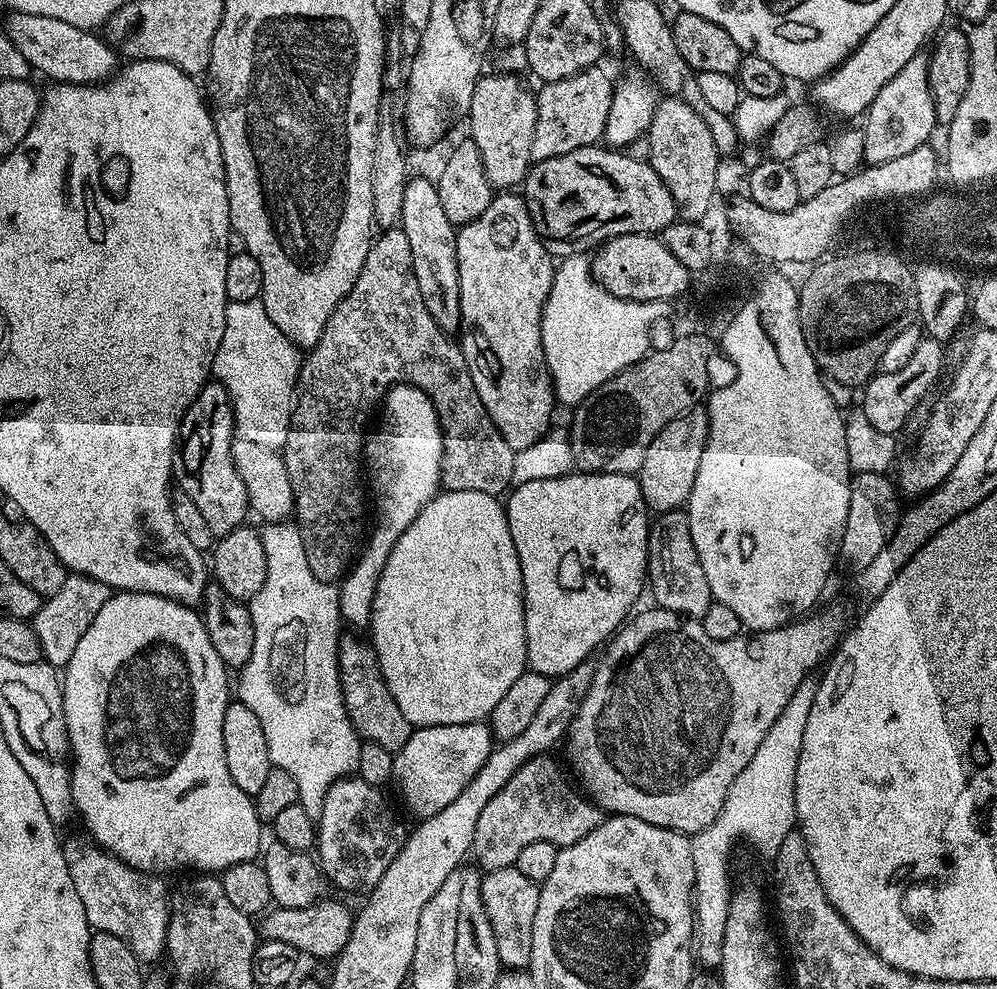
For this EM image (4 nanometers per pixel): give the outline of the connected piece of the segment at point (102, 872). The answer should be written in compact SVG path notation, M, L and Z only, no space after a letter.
M87 835L72 836L62 844L66 858L66 870L70 870L70 882L82 898L89 928L97 932L109 932L114 938L122 938L126 946L142 962L156 960L165 955L166 930L168 929L168 905L170 888L159 875L139 872L112 856Z

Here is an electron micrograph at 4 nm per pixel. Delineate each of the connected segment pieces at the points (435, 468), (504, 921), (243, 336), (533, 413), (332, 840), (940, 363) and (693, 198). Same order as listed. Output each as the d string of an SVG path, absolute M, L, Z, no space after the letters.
M395 384L386 393L388 417L384 425L376 433L367 437L363 459L366 461L366 480L370 485L370 496L376 499L376 525L371 525L370 535L361 547L353 565L339 581L340 618L345 625L353 624L356 628L367 629L372 618L374 590L378 586L378 578L382 574L382 566L386 566L386 558L390 558L390 550L398 542L400 535L407 530L410 522L418 518L420 511L441 491L440 467L444 453L444 435L440 429L440 419L436 407L425 392L418 390L413 384Z
M499 868L493 872L483 873L480 889L486 914L494 926L496 941L500 944L500 963L508 970L527 969L532 949L532 931L534 914L538 910L539 887L515 868Z
M260 299L250 302L234 302L229 300L226 306L226 326L222 330L222 342L218 346L218 354L214 354L212 376L215 383L220 384L230 394L232 417L236 419L235 431L242 438L249 439L258 445L283 449L286 434L290 430L292 405L296 402L296 379L302 363L301 349L270 322L270 314L266 314L266 306Z
M504 190L493 195L490 206L486 206L486 210L482 210L482 214L477 220L469 224L459 225L456 234L456 253L458 254L460 319L463 321L462 331L458 336L460 350L464 354L465 362L468 363L470 378L474 378L474 390L478 390L478 398L482 398L482 406L486 406L486 414L490 414L490 418L494 422L494 426L498 426L502 438L506 438L506 442L510 442L510 446L518 453L526 446L534 446L534 442L538 442L543 436L548 435L553 427L552 407L557 407L558 404L556 393L552 391L552 376L548 372L548 363L544 357L542 330L540 329L542 326L542 310L546 298L550 294L552 280L556 277L557 265L554 263L554 258L546 250L544 241L536 233L536 227L530 218L523 195L512 190Z
M353 774L334 782L318 805L314 852L327 883L329 880L337 884L344 892L367 893L386 874L386 866L394 862L398 850L402 850L406 827L384 794Z
M922 338L918 342L918 348L914 350L914 356L902 370L893 372L880 372L863 385L864 401L862 407L871 425L877 430L898 433L900 427L912 416L912 411L924 400L924 395L936 384L940 371L944 368L944 348L941 341L931 338Z
M665 95L654 110L652 124L646 133L647 140L646 159L676 199L679 219L703 221L703 216L711 210L712 199L716 196L716 179L720 176L722 157L699 111L691 108L679 96Z

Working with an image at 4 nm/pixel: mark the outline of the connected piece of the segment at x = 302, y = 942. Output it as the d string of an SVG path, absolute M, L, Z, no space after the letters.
M321 898L305 908L273 907L263 913L258 932L264 940L286 942L286 946L294 946L305 957L317 956L318 959L324 960L327 956L335 958L340 955L352 933L353 919L353 909L348 909L336 900Z

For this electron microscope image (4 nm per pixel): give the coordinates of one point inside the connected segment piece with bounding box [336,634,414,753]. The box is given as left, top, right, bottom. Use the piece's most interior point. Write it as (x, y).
(371, 708)

